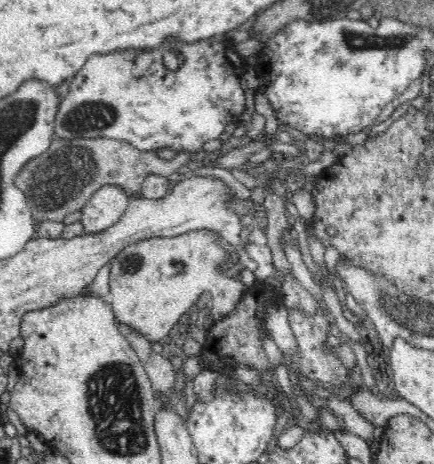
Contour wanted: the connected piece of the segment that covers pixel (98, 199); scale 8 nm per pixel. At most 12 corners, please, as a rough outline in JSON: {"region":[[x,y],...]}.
{"region":[[99,188],[81,210],[84,235],[95,236],[125,215],[130,197]]}

